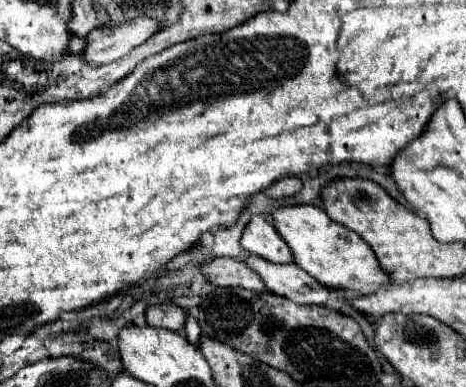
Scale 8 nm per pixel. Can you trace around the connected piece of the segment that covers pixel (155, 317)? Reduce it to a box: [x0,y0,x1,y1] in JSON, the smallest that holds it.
[146,304,186,330]

